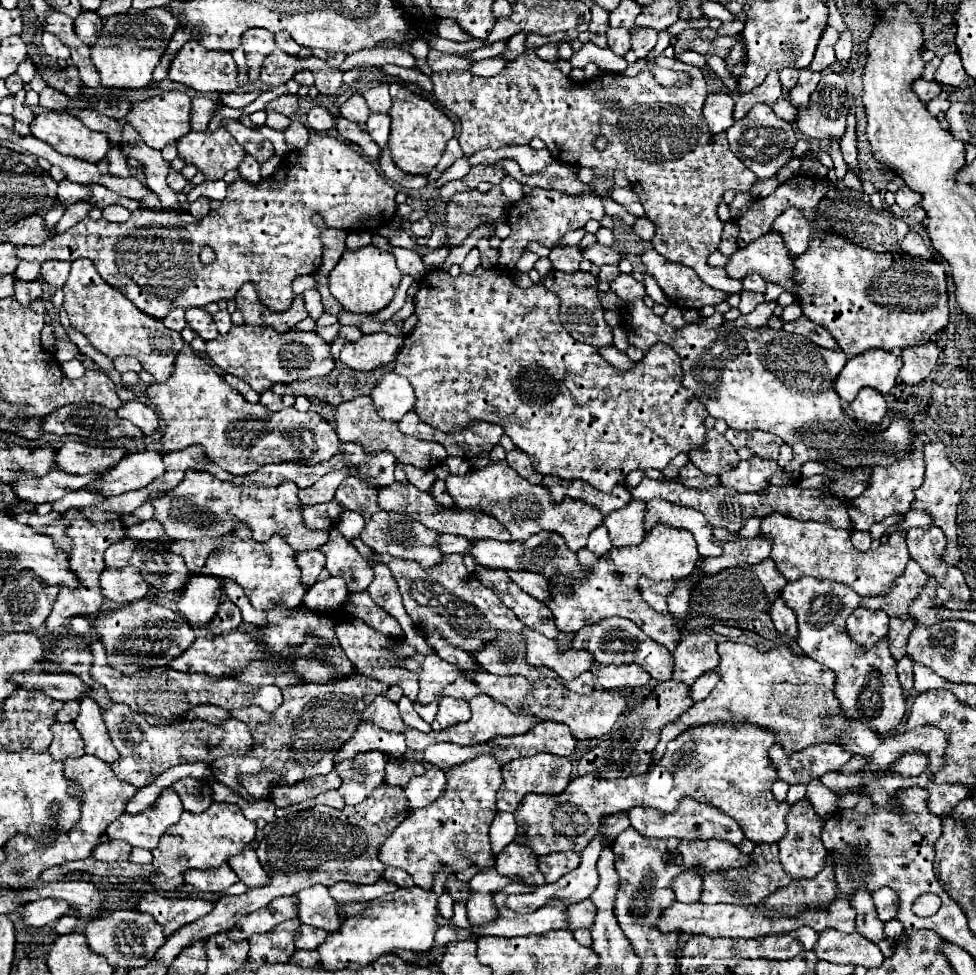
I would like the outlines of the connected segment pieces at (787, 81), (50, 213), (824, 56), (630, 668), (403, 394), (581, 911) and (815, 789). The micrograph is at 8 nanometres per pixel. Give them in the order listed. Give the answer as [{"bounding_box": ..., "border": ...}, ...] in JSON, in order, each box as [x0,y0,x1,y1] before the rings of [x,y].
[{"bounding_box":[780,68,798,90],"border":[[[784,68],[780,72],[780,82],[782,82],[784,90],[792,90],[796,86],[796,80],[798,80],[798,70],[796,68]]]},{"bounding_box":[43,204,67,229],"border":[[[57,204],[50,210],[44,212],[43,218],[46,224],[46,228],[53,229],[56,224],[60,221],[67,206],[63,204]]]},{"bounding_box":[810,26,838,72],"border":[[[826,26],[824,32],[822,32],[822,36],[820,36],[814,60],[810,64],[810,68],[814,72],[822,72],[824,68],[828,68],[836,60],[836,56],[834,56],[834,44],[836,44],[836,40],[838,40],[838,30],[834,30],[832,26]]]},{"bounding_box":[596,664,650,688],"border":[[[624,664],[624,666],[596,666],[596,686],[602,688],[636,688],[648,684],[650,676],[640,668],[640,664]]]},{"bounding_box":[370,372,416,422],"border":[[[394,372],[384,374],[370,396],[374,400],[374,406],[380,414],[380,418],[384,418],[384,420],[398,422],[416,404],[416,396],[414,396],[410,382]]]},{"bounding_box":[570,898,596,930],"border":[[[588,898],[588,900],[582,900],[580,904],[574,904],[570,910],[570,930],[576,930],[576,928],[590,928],[592,926],[592,920],[596,916],[596,906],[594,902]]]},{"bounding_box":[806,778,838,822],"border":[[[816,778],[808,784],[806,798],[810,798],[810,804],[824,822],[837,811],[838,798],[820,782],[820,778]]]}]

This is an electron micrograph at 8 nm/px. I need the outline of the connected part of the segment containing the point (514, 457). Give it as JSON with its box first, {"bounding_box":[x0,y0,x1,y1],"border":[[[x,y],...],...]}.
{"bounding_box":[506,450,544,484],"border":[[[510,450],[510,452],[506,454],[506,462],[508,462],[520,476],[524,476],[524,480],[528,480],[528,482],[532,482],[532,484],[542,484],[544,476],[540,476],[540,474],[532,468],[528,456],[524,456],[520,450]]]}

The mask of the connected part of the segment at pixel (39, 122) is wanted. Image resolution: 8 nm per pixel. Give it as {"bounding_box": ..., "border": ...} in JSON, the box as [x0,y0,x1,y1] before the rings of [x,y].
{"bounding_box":[32,110,110,164],"border":[[[40,110],[32,122],[32,136],[44,140],[64,156],[74,156],[94,164],[110,150],[104,132],[90,130],[68,112]]]}

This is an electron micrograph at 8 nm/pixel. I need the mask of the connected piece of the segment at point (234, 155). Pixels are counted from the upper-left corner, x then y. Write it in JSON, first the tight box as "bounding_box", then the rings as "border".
{"bounding_box":[178,126,246,180],"border":[[[220,126],[214,132],[190,130],[178,140],[178,154],[188,158],[188,164],[198,166],[198,170],[202,170],[208,180],[218,180],[228,170],[238,168],[246,152],[230,136],[230,132]]]}

